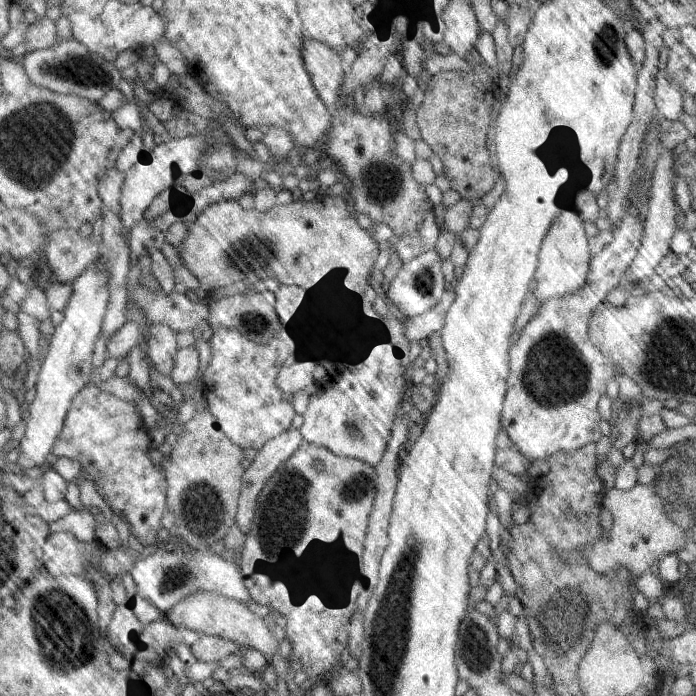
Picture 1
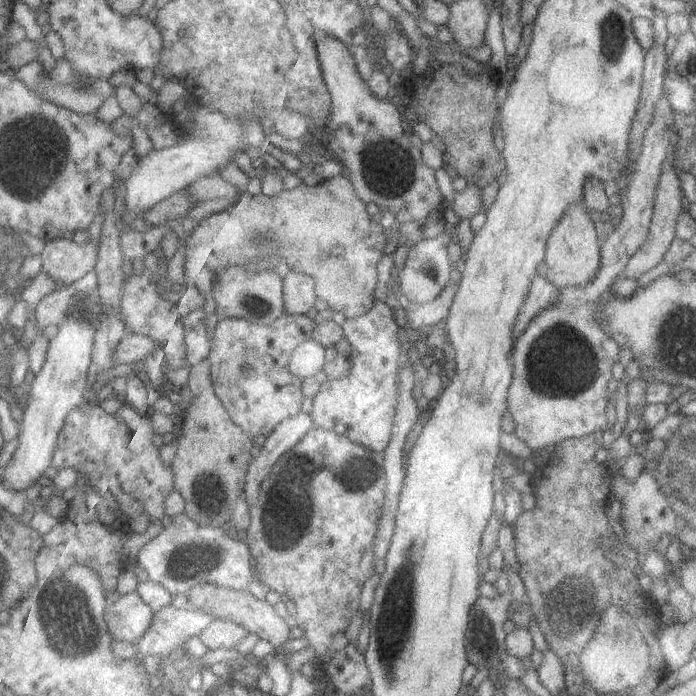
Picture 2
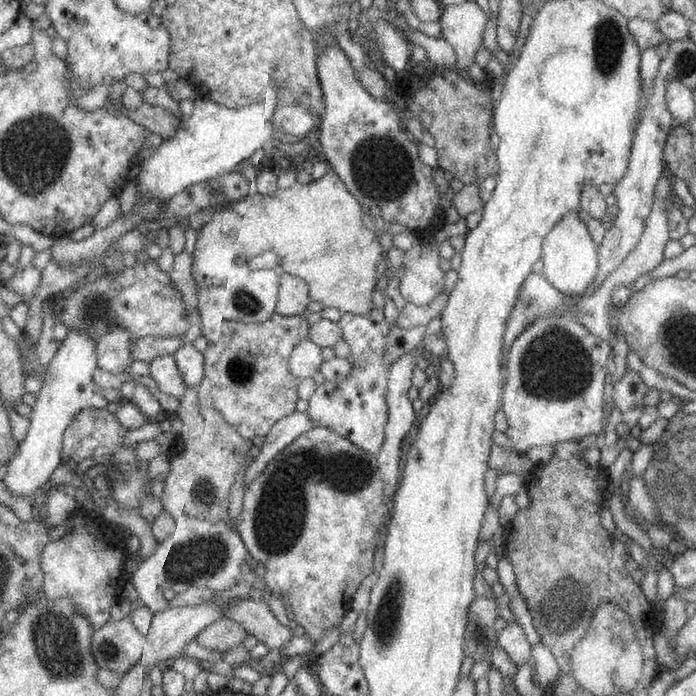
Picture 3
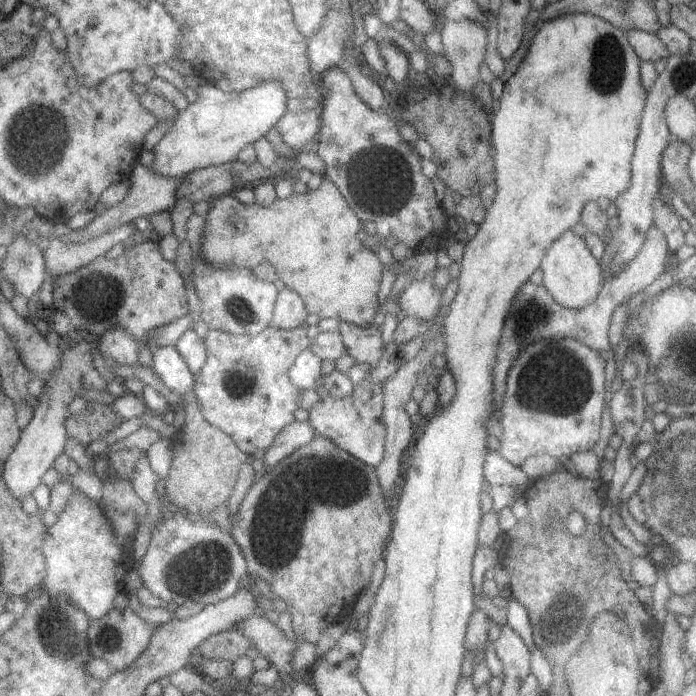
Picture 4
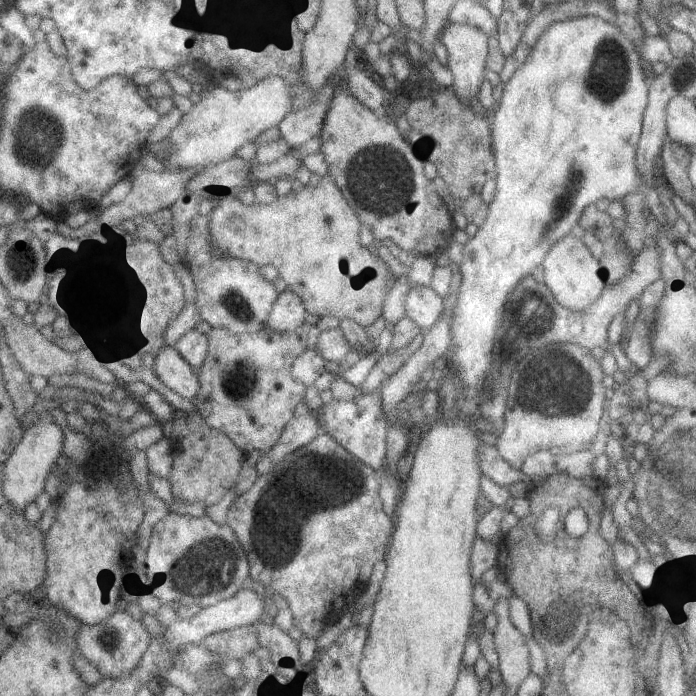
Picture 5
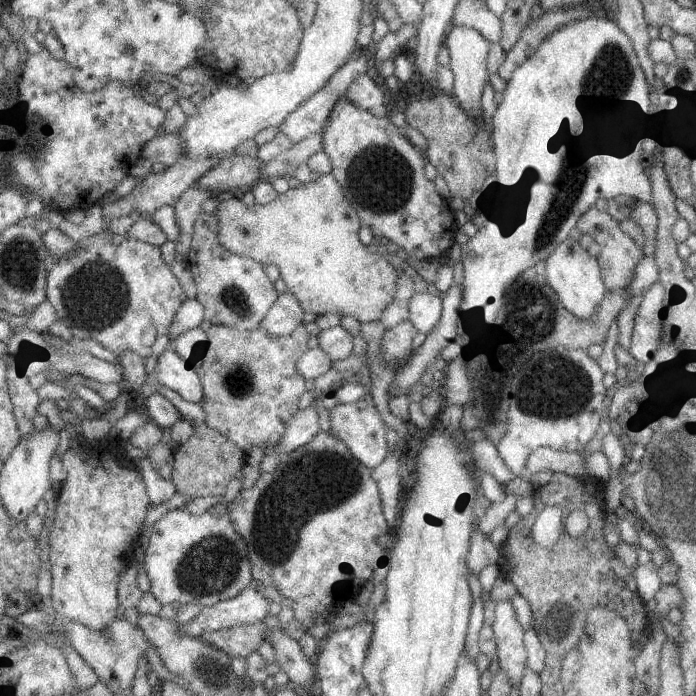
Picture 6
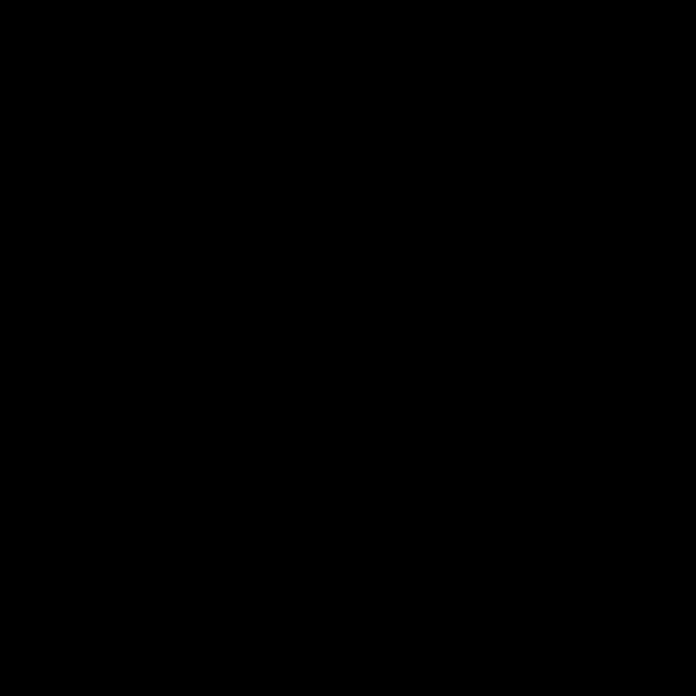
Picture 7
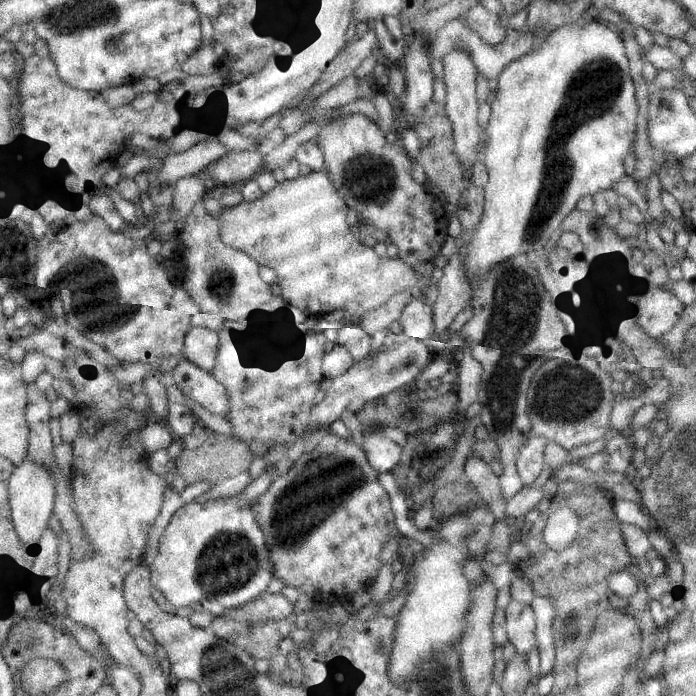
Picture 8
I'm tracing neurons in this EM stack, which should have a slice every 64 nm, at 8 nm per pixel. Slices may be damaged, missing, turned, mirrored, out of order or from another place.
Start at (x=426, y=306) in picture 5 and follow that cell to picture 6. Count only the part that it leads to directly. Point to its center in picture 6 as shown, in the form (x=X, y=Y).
(x=426, y=310)

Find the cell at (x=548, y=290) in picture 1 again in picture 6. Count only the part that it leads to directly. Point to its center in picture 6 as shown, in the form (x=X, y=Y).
(x=575, y=276)

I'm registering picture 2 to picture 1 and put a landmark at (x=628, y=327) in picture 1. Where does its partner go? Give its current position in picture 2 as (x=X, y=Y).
(x=635, y=314)

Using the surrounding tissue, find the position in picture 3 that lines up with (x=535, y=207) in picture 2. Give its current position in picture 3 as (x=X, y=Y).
(x=530, y=208)

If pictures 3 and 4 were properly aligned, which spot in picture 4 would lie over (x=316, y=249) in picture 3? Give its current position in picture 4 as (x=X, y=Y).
(x=314, y=261)

